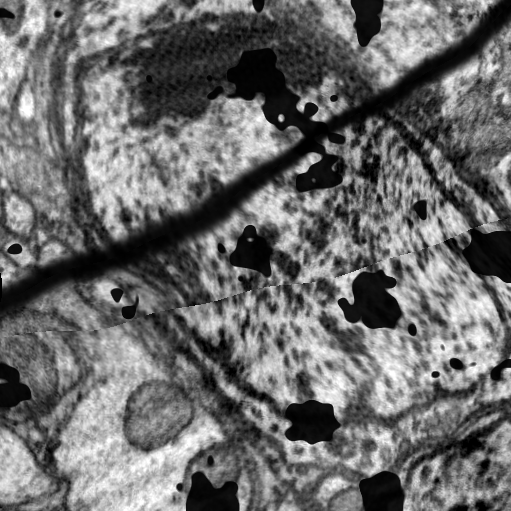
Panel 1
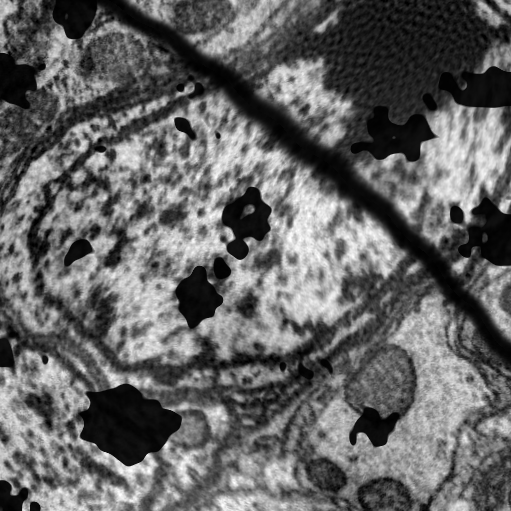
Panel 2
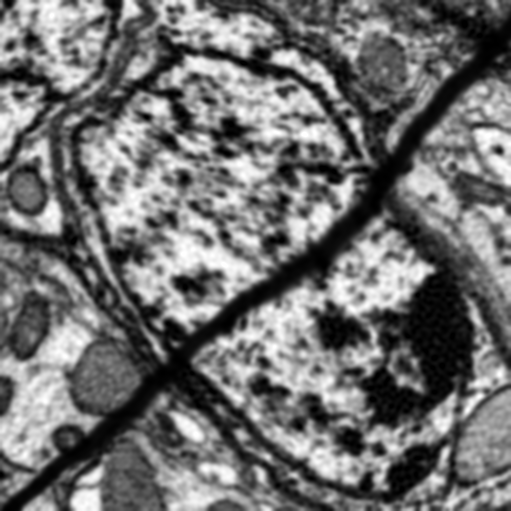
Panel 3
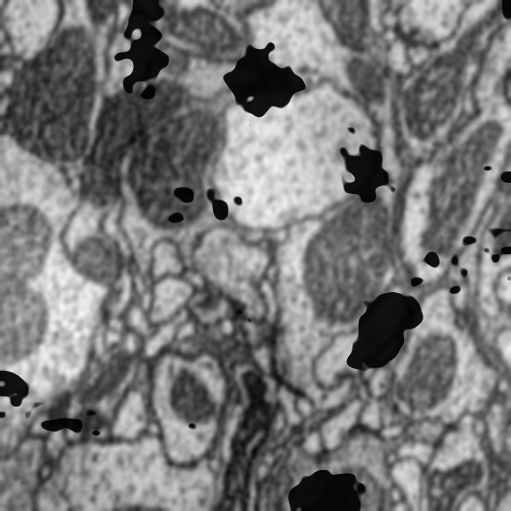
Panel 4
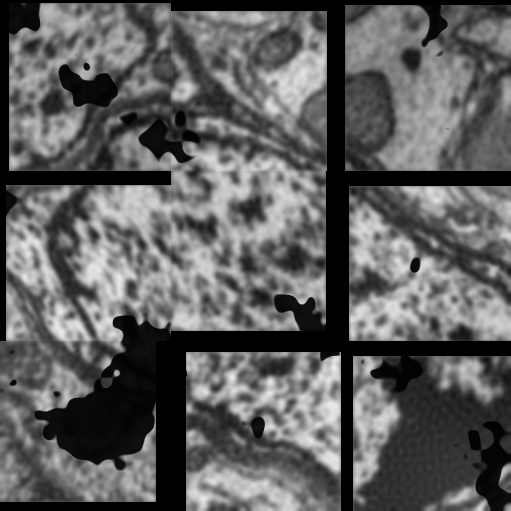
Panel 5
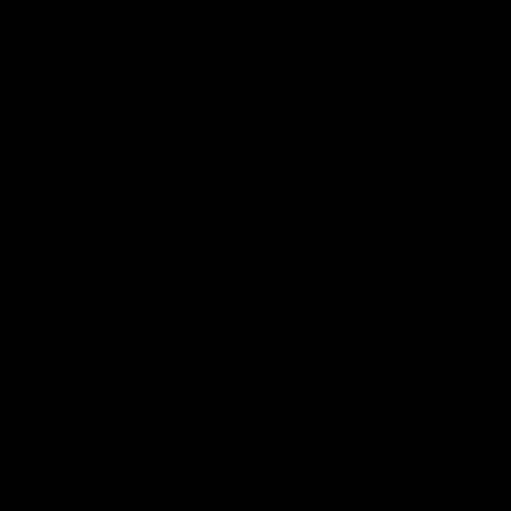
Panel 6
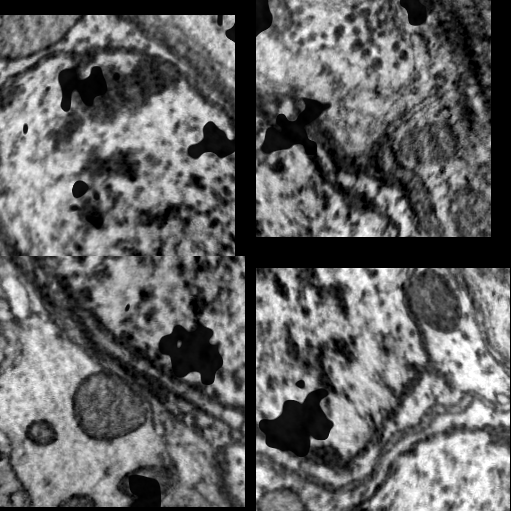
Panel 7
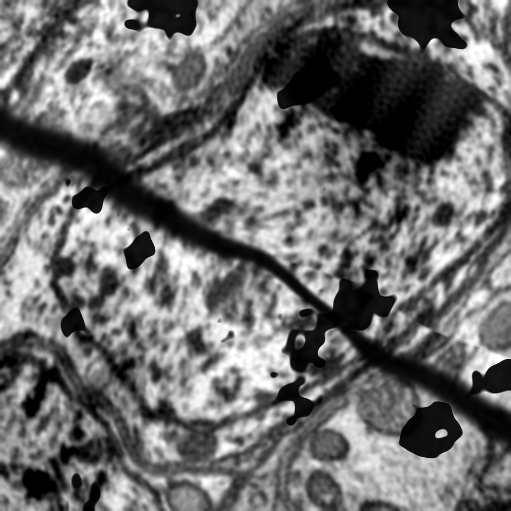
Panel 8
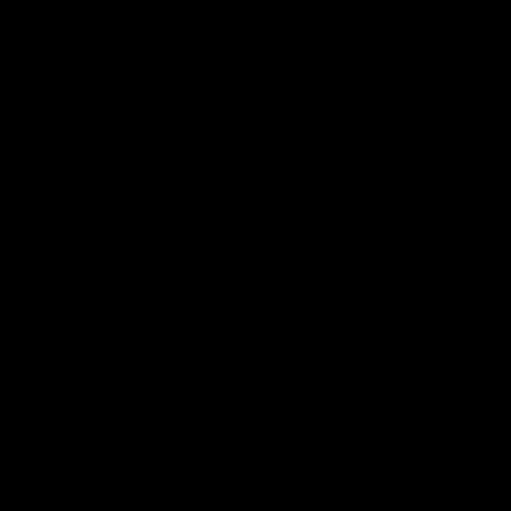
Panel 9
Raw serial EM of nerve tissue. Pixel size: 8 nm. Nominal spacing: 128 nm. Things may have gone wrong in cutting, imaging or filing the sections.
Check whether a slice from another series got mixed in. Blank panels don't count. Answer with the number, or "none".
4

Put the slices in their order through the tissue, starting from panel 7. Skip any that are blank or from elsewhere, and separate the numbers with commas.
7, 3, 5, 2, 8, 1

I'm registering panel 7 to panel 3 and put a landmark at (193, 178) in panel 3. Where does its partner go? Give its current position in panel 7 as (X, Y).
(303, 348)

